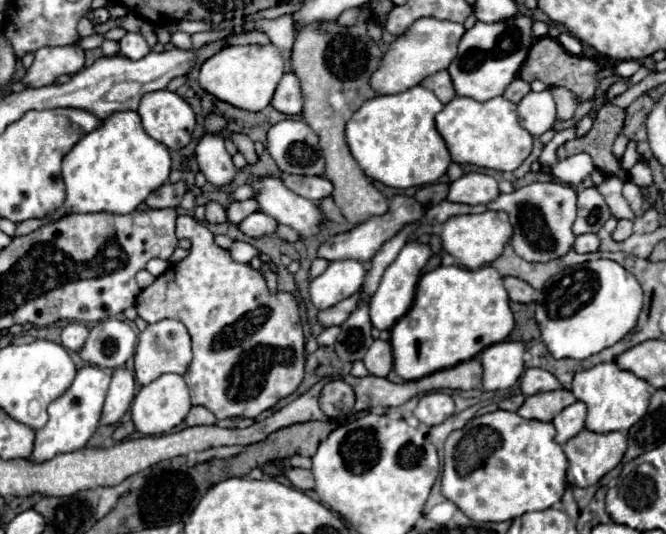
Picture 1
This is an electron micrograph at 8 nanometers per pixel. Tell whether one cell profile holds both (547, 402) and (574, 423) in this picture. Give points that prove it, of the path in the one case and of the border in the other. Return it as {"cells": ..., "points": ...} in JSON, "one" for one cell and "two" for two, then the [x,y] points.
{"cells":"two","points":[[552,422],[554,420],[554,417],[558,413],[561,413],[564,409],[566,409],[566,407],[573,405],[577,400]]}

